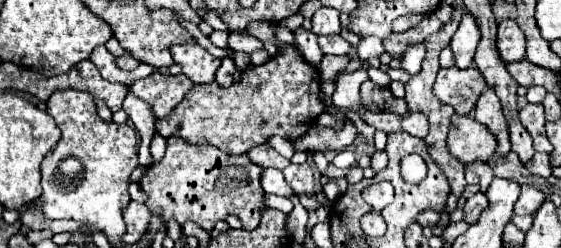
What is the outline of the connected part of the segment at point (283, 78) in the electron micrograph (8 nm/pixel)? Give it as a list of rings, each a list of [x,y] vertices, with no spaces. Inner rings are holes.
[[[280,43],[278,53],[264,65],[248,65],[240,71],[240,81],[224,89],[220,85],[194,85],[190,93],[172,109],[170,117],[156,121],[156,133],[180,135],[188,143],[206,141],[230,155],[244,155],[274,135],[298,139],[308,133],[312,123],[328,111],[320,97],[320,71],[312,67],[292,43]]]

